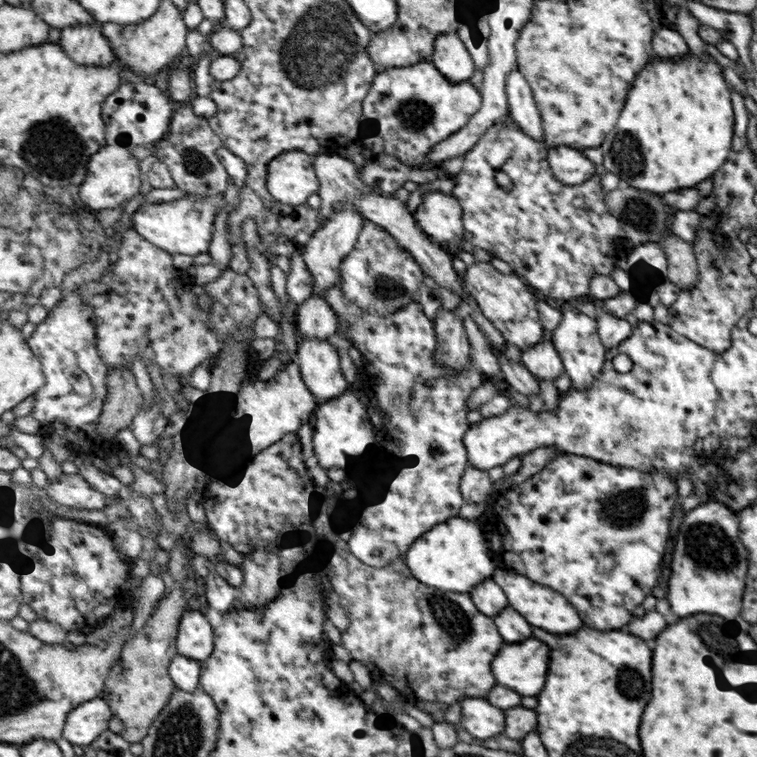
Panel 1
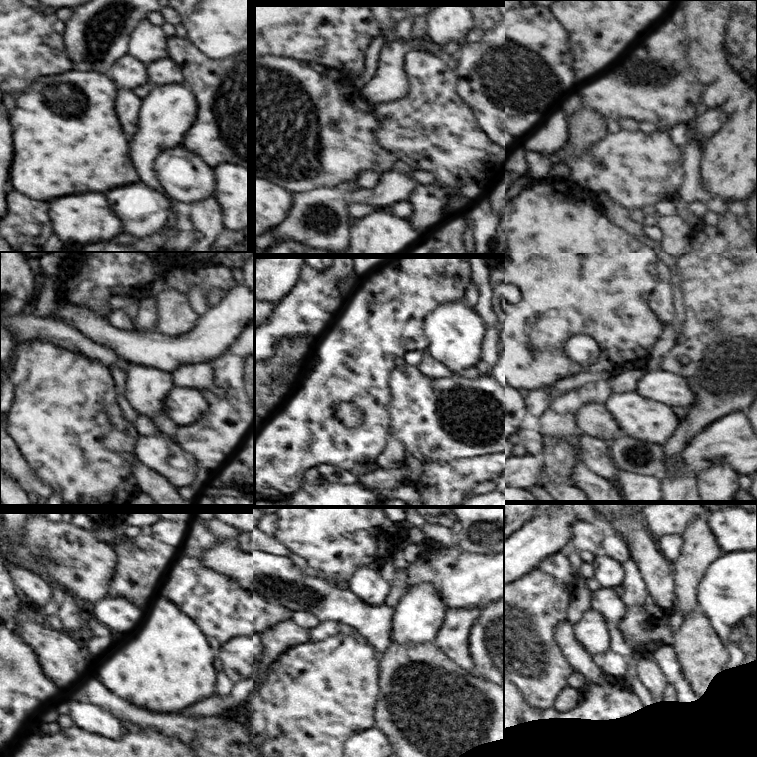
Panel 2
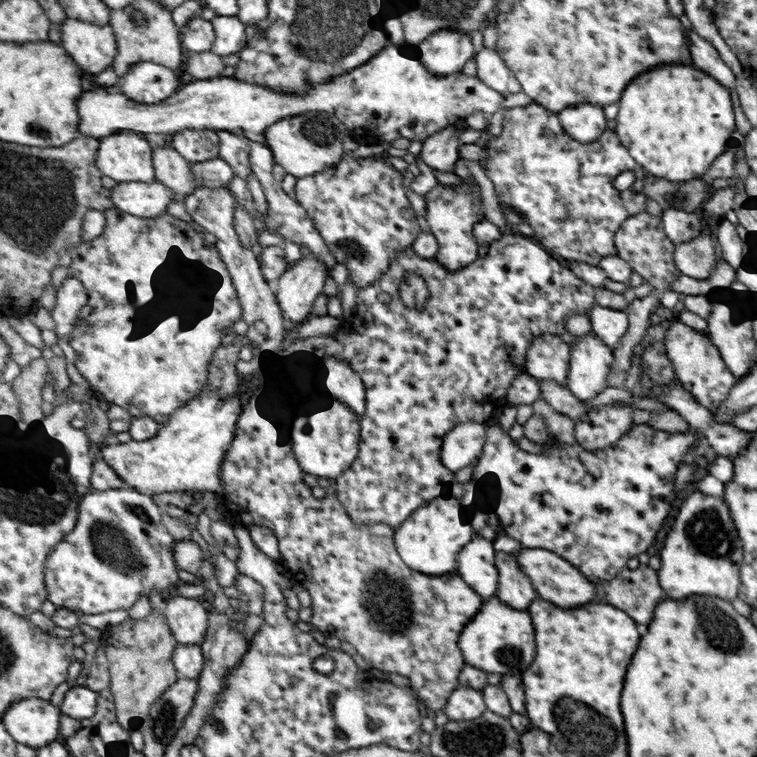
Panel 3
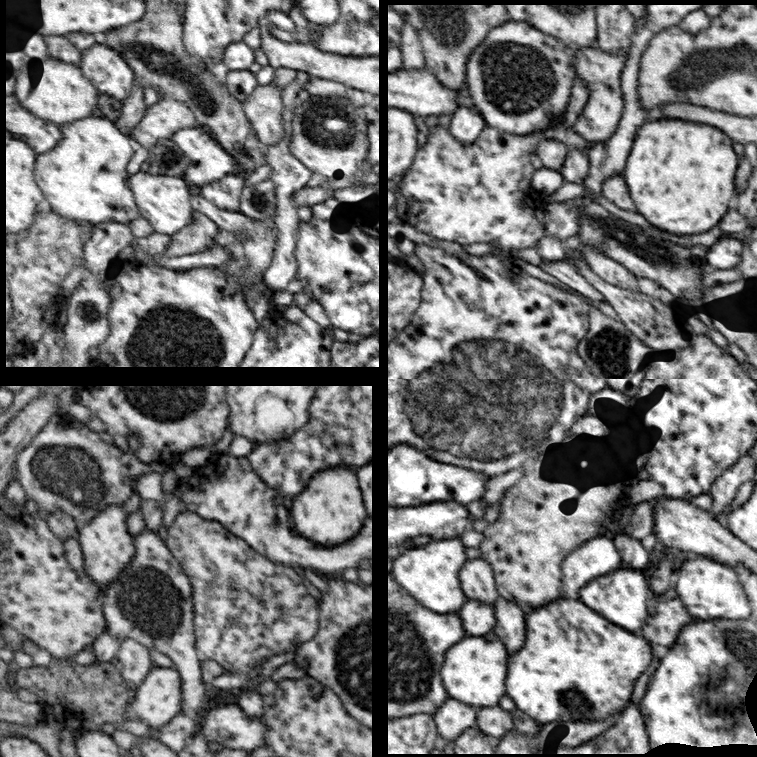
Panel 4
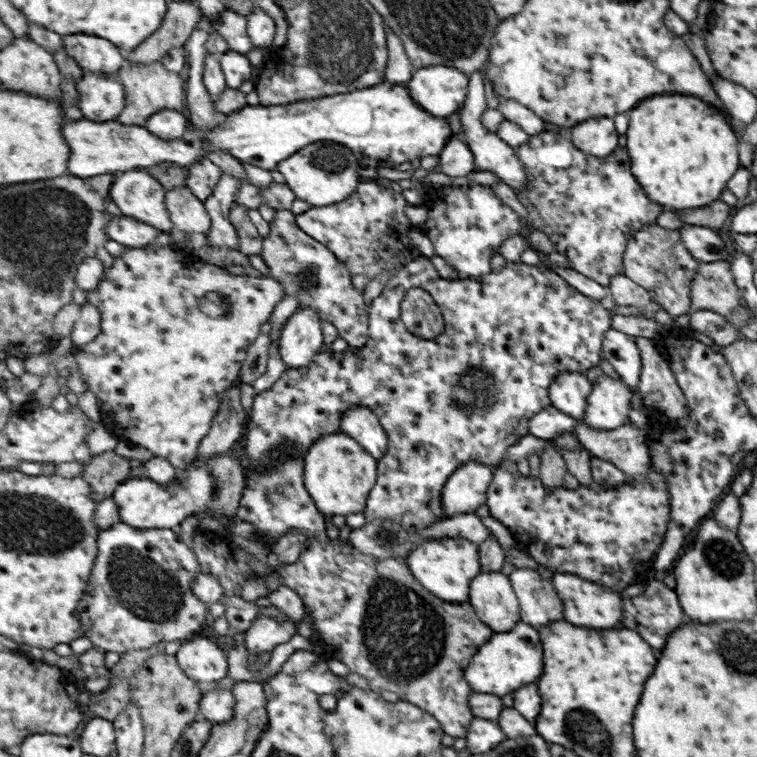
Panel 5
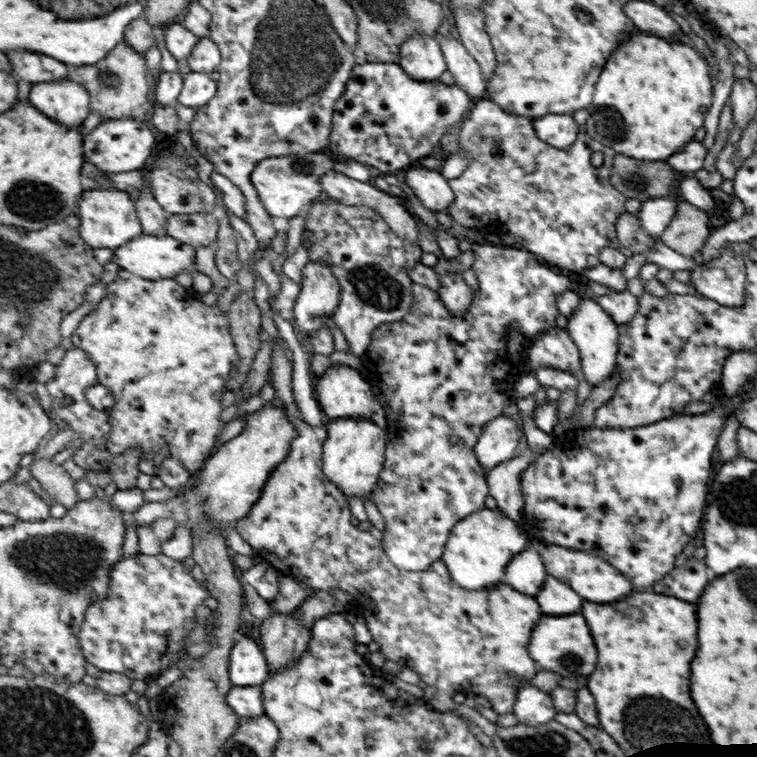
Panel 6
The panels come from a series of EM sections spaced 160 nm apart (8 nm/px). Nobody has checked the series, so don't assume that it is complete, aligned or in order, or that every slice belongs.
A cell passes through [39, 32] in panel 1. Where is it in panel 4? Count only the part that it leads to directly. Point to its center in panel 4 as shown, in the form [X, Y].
[52, 90]

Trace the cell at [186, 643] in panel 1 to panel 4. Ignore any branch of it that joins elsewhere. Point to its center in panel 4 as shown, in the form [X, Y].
[160, 698]

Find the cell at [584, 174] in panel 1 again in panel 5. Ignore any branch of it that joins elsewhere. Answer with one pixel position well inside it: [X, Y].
[597, 137]

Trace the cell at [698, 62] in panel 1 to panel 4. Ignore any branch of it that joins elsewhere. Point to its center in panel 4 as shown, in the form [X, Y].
[681, 173]

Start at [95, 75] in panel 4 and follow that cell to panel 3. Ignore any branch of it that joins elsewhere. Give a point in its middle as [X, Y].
[81, 5]

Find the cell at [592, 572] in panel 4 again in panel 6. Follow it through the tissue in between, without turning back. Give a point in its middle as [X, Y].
[556, 596]

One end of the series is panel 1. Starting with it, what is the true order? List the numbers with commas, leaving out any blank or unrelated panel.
1, 6, 3, 5, 2, 4

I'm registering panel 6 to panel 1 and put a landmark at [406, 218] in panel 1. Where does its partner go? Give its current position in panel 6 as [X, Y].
[397, 214]

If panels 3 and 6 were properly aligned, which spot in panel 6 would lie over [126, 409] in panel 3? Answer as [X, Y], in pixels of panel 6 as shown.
[150, 471]

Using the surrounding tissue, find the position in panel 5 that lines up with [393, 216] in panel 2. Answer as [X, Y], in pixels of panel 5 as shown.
[319, 514]

